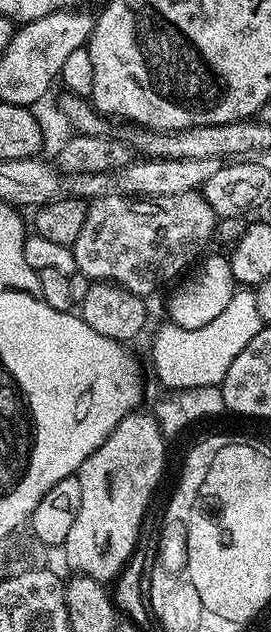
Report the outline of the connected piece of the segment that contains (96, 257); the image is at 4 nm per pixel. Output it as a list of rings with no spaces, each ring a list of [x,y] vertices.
[[[198,190],[145,198],[101,196],[89,201],[80,238],[76,238],[72,245],[76,266],[78,271],[84,273],[92,282],[113,284],[126,292],[150,298],[157,288],[164,287],[169,280],[177,281],[183,275],[181,272],[194,259],[197,261],[203,255],[202,247],[211,243],[215,223],[212,206],[208,206],[208,202]]]

